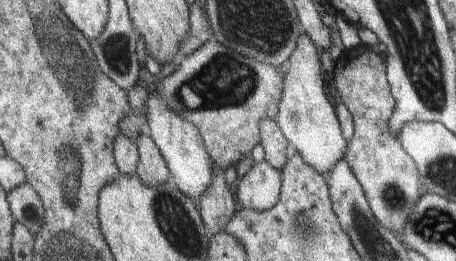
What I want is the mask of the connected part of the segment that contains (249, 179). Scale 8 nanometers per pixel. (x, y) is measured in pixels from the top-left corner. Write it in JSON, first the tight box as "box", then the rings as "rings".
{"box":[237,160,282,212],"rings":[[[267,160],[255,162],[237,183],[237,201],[245,209],[258,212],[271,209],[278,201],[282,175]]]}

